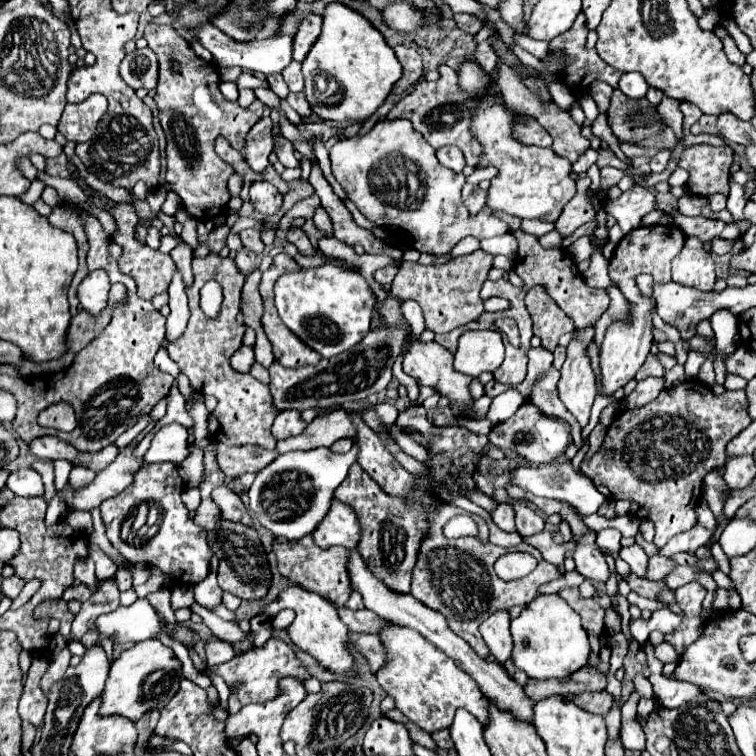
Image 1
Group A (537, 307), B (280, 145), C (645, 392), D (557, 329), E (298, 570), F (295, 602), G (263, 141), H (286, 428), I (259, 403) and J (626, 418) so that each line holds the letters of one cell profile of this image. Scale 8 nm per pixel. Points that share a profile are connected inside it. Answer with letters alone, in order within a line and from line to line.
A D
B
C
E
F
G
H
I
J

